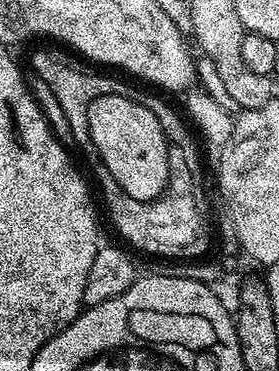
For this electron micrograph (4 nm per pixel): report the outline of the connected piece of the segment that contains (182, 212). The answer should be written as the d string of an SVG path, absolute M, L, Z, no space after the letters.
M175 146L168 149L168 184L156 200L135 200L130 198L118 186L112 184L108 176L98 186L98 192L104 195L104 204L108 207L108 216L116 227L116 232L125 240L125 245L133 244L140 252L149 252L152 258L200 258L208 248L208 228L204 225L204 216L200 213L200 204L196 201L196 184L192 181L193 165L182 150Z

